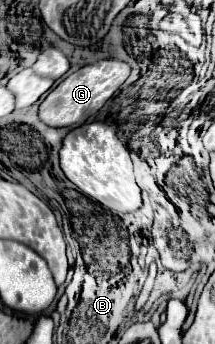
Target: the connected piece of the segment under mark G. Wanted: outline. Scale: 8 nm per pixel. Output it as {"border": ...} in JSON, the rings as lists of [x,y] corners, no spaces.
{"border":[[[105,58],[97,60],[95,64],[87,64],[79,68],[77,72],[69,74],[65,80],[61,80],[53,90],[49,90],[47,98],[39,106],[39,118],[53,128],[59,126],[81,126],[85,120],[101,110],[101,106],[121,88],[121,84],[127,80],[131,68],[129,64],[117,60],[117,58]]]}

